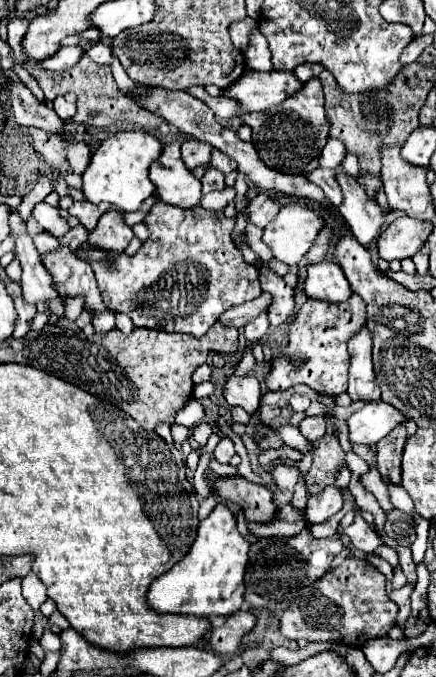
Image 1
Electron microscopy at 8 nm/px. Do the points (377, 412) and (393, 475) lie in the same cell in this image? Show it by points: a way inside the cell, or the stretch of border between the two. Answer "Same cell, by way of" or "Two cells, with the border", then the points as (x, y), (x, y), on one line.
Two cells, with the border (374, 447), (380, 439), (383, 439), (390, 431), (393, 431), (394, 427), (404, 423)

